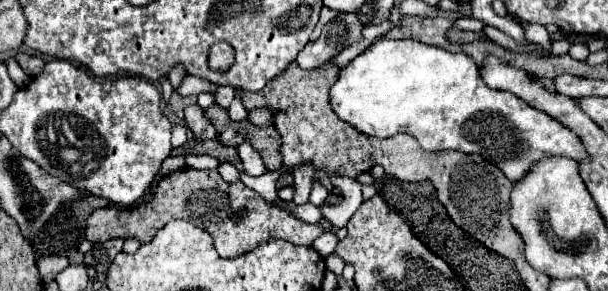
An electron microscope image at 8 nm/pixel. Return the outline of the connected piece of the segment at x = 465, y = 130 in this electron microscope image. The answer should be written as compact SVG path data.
M376 39L364 53L344 65L336 83L330 87L330 107L342 121L368 137L384 139L396 133L408 133L416 137L426 151L452 149L462 153L478 153L490 163L498 165L498 169L502 169L510 181L522 179L532 163L552 155L564 155L576 161L586 159L586 151L574 131L566 129L550 115L526 105L512 93L488 89L488 85L478 77L478 65L472 57L464 53L450 53L442 47L412 39Z

